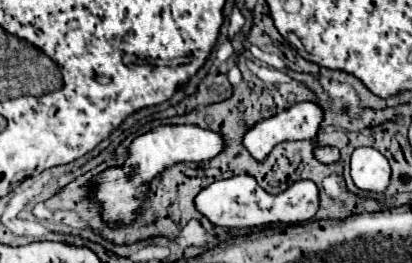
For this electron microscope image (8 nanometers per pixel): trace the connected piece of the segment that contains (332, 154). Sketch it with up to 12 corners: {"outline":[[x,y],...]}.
{"outline":[[318,147],[314,151],[322,163],[334,163],[340,157],[338,149]]}

